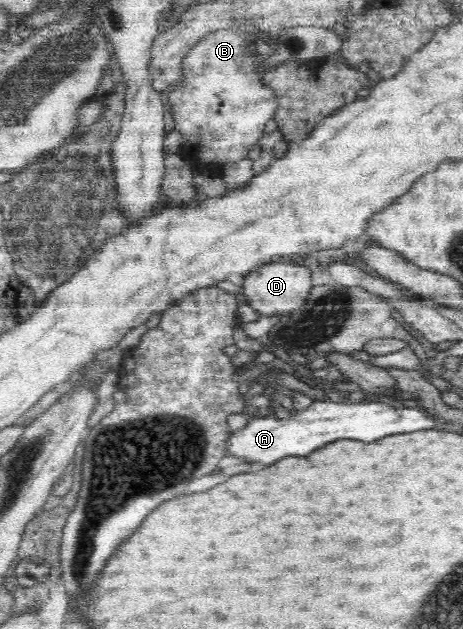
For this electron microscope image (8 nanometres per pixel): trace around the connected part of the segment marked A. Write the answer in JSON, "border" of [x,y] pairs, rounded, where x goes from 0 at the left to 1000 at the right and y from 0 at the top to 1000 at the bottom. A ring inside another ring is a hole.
{"border":[[[803,634],[778,641],[724,641],[713,636],[670,638],[667,645],[654,653],[633,653],[624,666],[603,666],[594,660],[577,660],[566,665],[538,665],[527,680],[497,688],[497,707],[488,714],[488,727],[514,727],[529,733],[557,733],[566,739],[587,739],[600,730],[618,723],[665,723],[670,717],[683,717],[700,711],[704,704],[717,704],[732,698],[778,698],[778,701],[814,701],[834,693],[881,688],[892,685],[940,682],[940,668],[922,661],[909,647],[860,649],[825,639],[806,639]]]}

